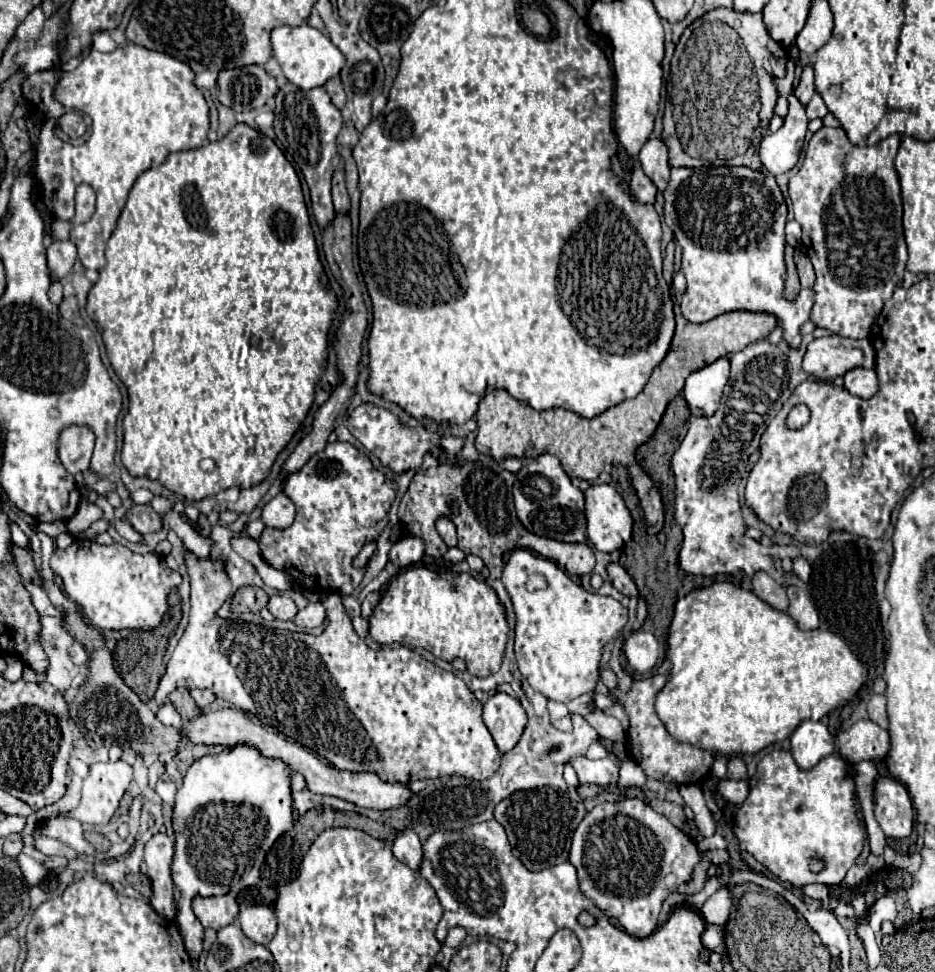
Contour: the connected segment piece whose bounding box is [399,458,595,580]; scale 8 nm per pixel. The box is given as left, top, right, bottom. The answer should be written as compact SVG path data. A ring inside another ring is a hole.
M479 458L475 462L459 464L443 464L429 470L419 470L409 484L401 504L399 504L399 520L407 526L411 536L417 536L425 542L425 554L433 558L441 558L445 554L445 542L435 530L435 520L439 516L449 516L455 520L459 532L459 548L465 554L477 554L483 558L485 566L489 568L489 576L501 578L504 568L503 554L515 548L527 548L543 558L555 560L559 568L563 568L571 576L583 576L593 570L593 550L587 544L567 544L559 540L549 540L525 530L525 526L517 520L513 508L513 488L515 474L501 468L501 462L493 458ZM447 498L457 500L457 516L449 512ZM467 536L467 538L465 538Z

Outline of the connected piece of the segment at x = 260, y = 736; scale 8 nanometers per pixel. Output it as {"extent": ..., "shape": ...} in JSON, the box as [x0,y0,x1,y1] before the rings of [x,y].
{"extent":[181,708,411,810],"shape":[[[221,708],[215,712],[201,712],[193,720],[185,720],[181,728],[181,736],[185,742],[191,744],[223,744],[223,746],[235,746],[241,742],[249,742],[261,750],[263,756],[267,758],[281,758],[285,764],[289,764],[295,772],[301,772],[307,780],[307,786],[315,794],[329,794],[347,802],[353,802],[363,808],[375,808],[375,810],[387,810],[405,804],[411,798],[411,792],[403,784],[389,784],[383,782],[379,776],[369,774],[369,772],[345,772],[329,766],[325,760],[321,760],[315,752],[303,748],[295,740],[289,740],[285,734],[275,732],[271,726],[265,726],[261,722],[255,722],[247,716],[247,712],[237,710],[237,708]]]}

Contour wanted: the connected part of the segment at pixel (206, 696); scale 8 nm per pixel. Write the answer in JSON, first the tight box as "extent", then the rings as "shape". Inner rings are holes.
{"extent":[191,688,215,708],"shape":[[[199,688],[191,690],[191,698],[197,702],[197,706],[199,706],[199,708],[207,708],[207,706],[215,700],[213,692],[209,692],[209,690],[199,690]]]}

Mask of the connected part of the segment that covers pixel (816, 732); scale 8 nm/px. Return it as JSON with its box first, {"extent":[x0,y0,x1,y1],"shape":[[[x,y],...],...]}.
{"extent":[791,720,835,768],"shape":[[[805,720],[791,736],[791,754],[799,768],[813,768],[823,756],[835,750],[835,740],[823,722]]]}

